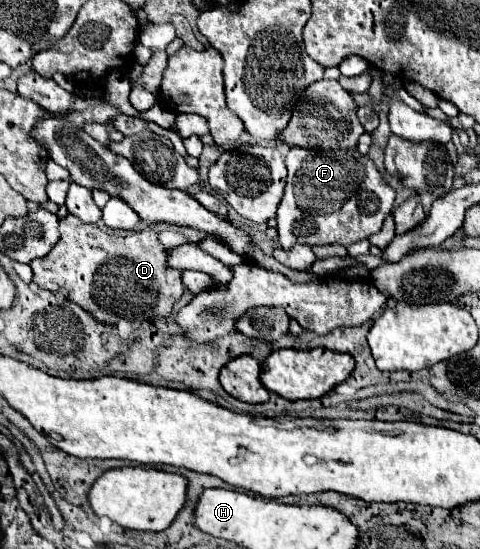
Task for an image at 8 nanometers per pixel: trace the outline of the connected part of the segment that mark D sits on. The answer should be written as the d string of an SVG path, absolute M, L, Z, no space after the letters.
M66 215L64 219L60 219L60 233L62 237L58 245L54 245L54 249L46 257L34 259L30 263L34 273L32 281L42 289L62 293L66 299L78 303L82 309L86 309L102 323L114 325L120 319L142 323L142 321L156 321L158 317L168 317L172 313L174 303L182 297L186 289L186 285L182 283L182 269L170 269L166 265L170 249L158 241L158 231L154 229L144 229L128 235L114 235L98 229L96 225L82 223L74 215Z

